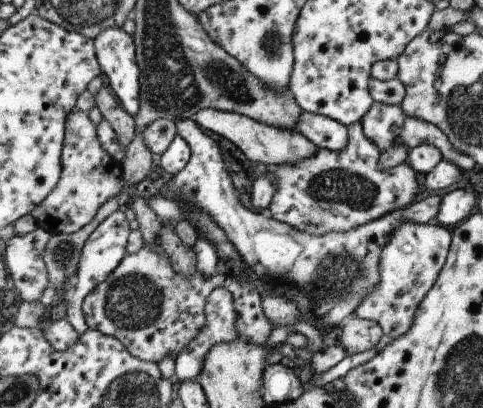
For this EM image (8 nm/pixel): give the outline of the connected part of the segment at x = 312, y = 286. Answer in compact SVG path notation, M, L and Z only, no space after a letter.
M192 119L175 120L177 135L189 146L190 155L183 170L171 176L159 190L150 190L167 200L181 200L205 210L211 220L225 232L234 246L244 267L252 278L263 287L271 281L292 285L299 292L309 294L313 302L310 314L318 325L342 325L353 318L357 304L379 284L379 253L387 238L401 222L425 224L437 214L441 196L429 196L415 200L405 208L395 209L371 222L345 232L328 232L321 236L307 234L292 226L267 218L266 214L245 209L239 203L237 190L231 185L225 171L223 158L213 141Z

